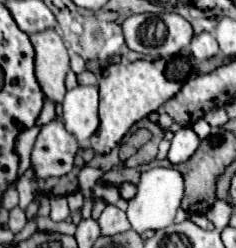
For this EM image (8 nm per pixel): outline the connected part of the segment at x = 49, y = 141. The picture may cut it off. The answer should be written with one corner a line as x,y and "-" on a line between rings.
61,120
45,124
37,136
31,152
31,164
35,166
37,178
65,176
73,168
73,158
79,150
75,136
65,130

